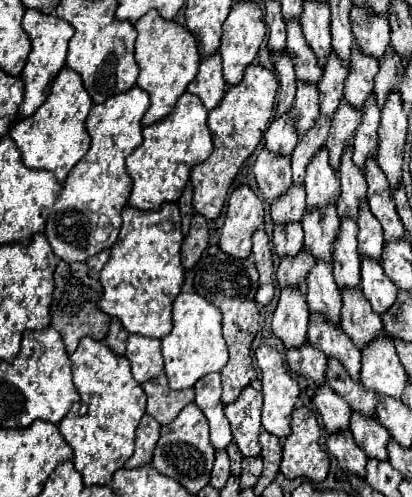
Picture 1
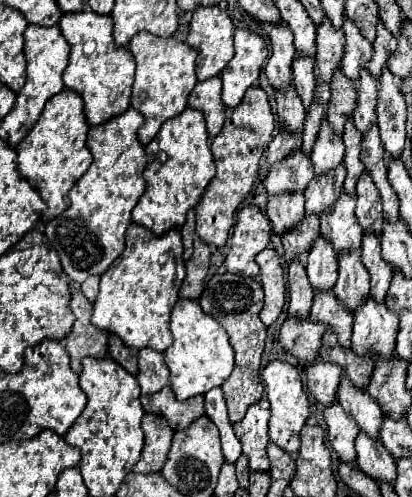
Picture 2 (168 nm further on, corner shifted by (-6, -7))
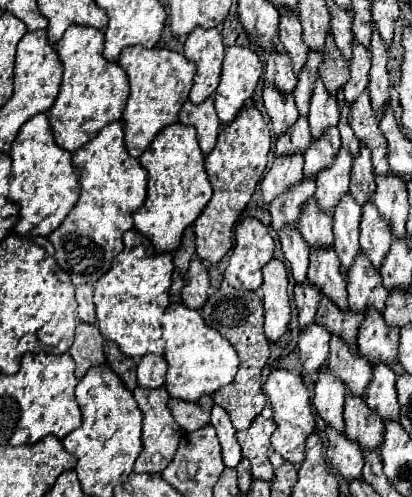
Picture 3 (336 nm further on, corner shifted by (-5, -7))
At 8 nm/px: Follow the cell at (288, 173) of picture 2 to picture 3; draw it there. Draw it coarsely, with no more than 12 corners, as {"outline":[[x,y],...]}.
{"outline":[[308,119],[276,139],[276,157],[304,155],[312,135]]}

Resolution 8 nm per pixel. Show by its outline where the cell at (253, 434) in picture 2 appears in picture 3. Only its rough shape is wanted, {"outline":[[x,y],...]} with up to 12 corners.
{"outline":[[258,415],[252,427],[236,433],[252,475],[274,477],[268,461],[272,419]]}

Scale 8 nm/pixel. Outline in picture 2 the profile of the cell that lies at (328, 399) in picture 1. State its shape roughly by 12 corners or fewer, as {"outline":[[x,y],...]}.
{"outline":[[317,357],[307,365],[307,389],[321,405],[335,401],[341,367]]}

